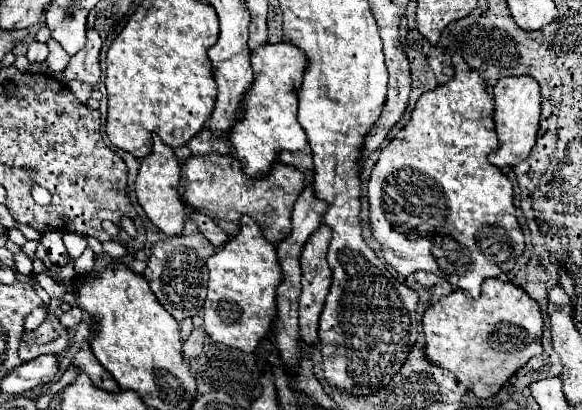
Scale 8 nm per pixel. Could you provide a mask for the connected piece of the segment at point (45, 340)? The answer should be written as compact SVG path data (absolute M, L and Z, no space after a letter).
M49 312L35 332L23 334L19 346L19 358L23 362L29 362L41 354L59 354L67 346L69 346L67 328L63 328L59 318L53 312Z

